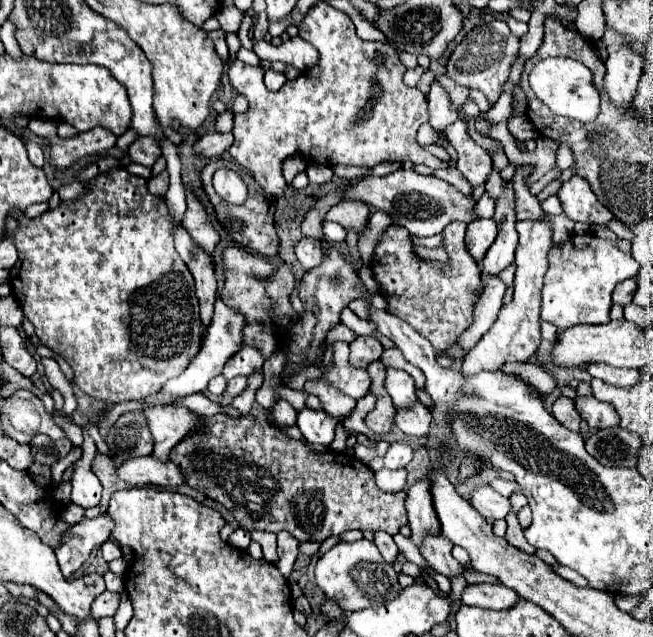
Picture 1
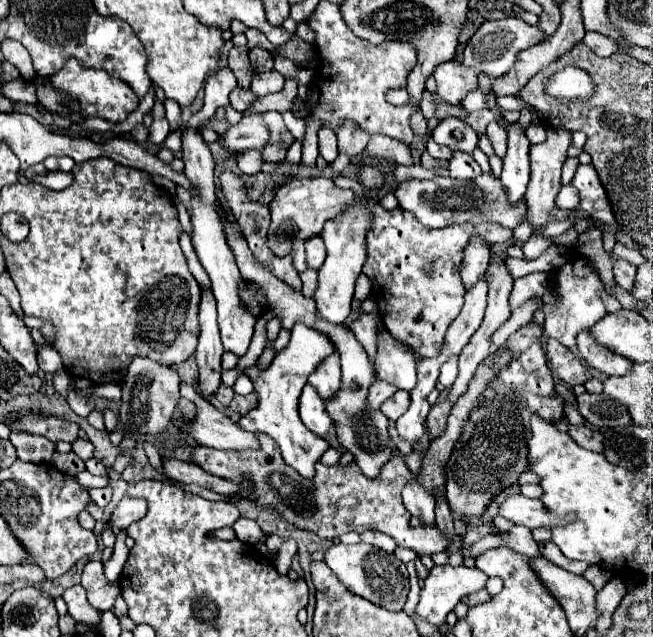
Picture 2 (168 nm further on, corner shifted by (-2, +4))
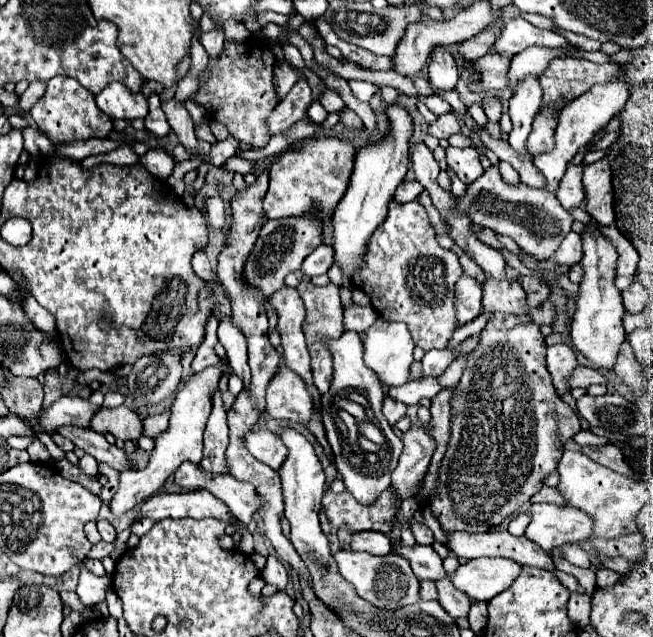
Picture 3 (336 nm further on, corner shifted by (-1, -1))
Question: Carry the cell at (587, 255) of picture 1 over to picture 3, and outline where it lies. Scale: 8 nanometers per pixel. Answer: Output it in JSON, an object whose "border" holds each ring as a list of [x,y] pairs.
{"border":[[[553,345],[547,349],[547,371],[553,377],[553,387],[559,397],[571,391],[567,381],[571,379],[571,373],[577,367],[577,353],[569,345]]]}

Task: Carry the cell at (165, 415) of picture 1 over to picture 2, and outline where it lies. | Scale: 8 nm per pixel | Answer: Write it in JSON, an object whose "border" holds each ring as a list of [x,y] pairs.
{"border":[[[182,384],[180,386],[180,396],[194,402],[196,406],[196,416],[194,418],[172,418],[172,426],[178,430],[178,434],[182,438],[186,438],[188,442],[194,442],[198,446],[208,446],[208,448],[218,448],[218,450],[248,450],[248,448],[256,448],[256,436],[252,432],[244,432],[240,430],[238,424],[234,424],[230,418],[226,418],[220,410],[216,410],[210,402],[206,402],[192,386]]]}

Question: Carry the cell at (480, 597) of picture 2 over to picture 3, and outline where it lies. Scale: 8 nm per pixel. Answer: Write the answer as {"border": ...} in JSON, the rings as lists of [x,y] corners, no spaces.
{"border":[[[441,579],[441,581],[435,581],[437,585],[437,593],[439,593],[439,603],[441,607],[451,615],[451,617],[467,617],[469,613],[469,607],[471,607],[471,599],[467,597],[467,593],[455,589],[451,585],[451,581],[447,579]]]}

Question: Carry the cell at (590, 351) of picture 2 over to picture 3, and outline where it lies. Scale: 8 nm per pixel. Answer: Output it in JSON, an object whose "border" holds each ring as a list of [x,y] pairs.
{"border":[[[595,223],[585,227],[581,241],[583,241],[583,259],[579,261],[579,265],[583,269],[583,279],[579,283],[579,293],[575,297],[577,309],[571,325],[571,339],[573,347],[579,353],[583,353],[595,367],[611,369],[619,353],[619,347],[625,339],[625,329],[623,329],[625,307],[621,301],[621,293],[615,287],[617,253],[615,245],[611,245],[611,241],[607,241],[599,233],[599,227]]]}

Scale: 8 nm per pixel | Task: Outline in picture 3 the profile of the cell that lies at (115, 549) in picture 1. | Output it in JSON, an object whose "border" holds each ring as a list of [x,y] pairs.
{"border":[[[97,521],[97,529],[99,529],[103,541],[107,541],[107,543],[113,543],[115,541],[117,533],[115,533],[115,529],[113,529],[113,525],[109,521]]]}

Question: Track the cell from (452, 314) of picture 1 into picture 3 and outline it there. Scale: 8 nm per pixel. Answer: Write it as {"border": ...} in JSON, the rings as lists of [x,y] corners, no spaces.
{"border":[[[391,199],[387,219],[371,235],[363,269],[355,273],[353,287],[371,297],[373,309],[383,319],[403,321],[417,347],[423,351],[443,349],[457,329],[453,295],[463,269],[453,251],[439,247],[425,207],[419,201],[409,201],[407,205],[397,203]]]}

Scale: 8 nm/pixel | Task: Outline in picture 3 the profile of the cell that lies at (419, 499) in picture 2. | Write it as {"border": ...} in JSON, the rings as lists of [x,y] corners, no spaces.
{"border":[[[419,407],[417,423],[403,433],[403,453],[399,465],[393,471],[393,485],[403,495],[409,497],[409,487],[413,487],[427,471],[427,461],[431,461],[431,433],[427,433],[427,421],[431,421],[431,411]]]}

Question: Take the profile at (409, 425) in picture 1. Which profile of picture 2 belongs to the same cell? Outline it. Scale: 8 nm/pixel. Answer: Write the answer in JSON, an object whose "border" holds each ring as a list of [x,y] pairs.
{"border":[[[396,392],[392,398],[388,398],[382,404],[380,410],[388,420],[398,420],[408,410],[408,404],[410,404],[410,394],[408,392]]]}

